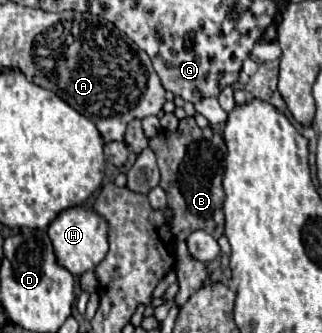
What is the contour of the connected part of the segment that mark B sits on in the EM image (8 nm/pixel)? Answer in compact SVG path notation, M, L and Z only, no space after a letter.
M183 118L175 132L161 130L155 138L147 138L141 128L141 120L131 120L125 132L125 144L135 156L145 148L151 148L157 156L161 170L161 188L167 194L167 208L171 210L169 228L177 240L185 240L195 230L209 232L215 240L223 236L225 216L223 216L223 170L227 146L223 136L213 128L199 128L193 118Z

